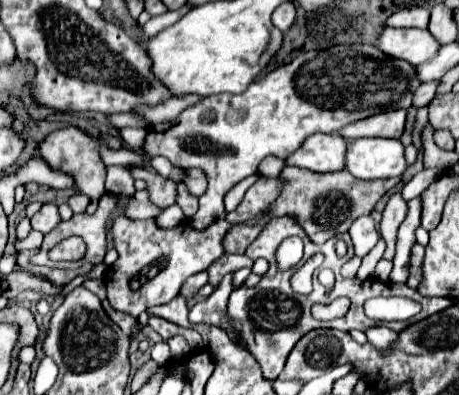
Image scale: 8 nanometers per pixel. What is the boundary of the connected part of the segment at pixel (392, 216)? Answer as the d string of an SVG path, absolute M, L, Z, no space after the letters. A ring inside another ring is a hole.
M395 192L387 202L387 206L383 210L383 220L379 224L379 232L381 232L383 240L387 242L387 248L383 254L385 260L393 260L393 256L395 256L397 230L399 230L401 222L405 220L405 214L407 214L407 202L401 198L401 192Z

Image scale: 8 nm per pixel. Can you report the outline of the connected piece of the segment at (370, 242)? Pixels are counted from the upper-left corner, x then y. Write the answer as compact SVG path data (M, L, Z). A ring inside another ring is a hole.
M361 216L357 218L351 228L349 228L353 246L355 246L355 254L357 256L367 256L371 252L371 248L377 244L379 240L379 232L375 228L375 222L371 216Z

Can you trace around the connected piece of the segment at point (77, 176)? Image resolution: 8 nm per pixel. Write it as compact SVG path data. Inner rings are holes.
M67 126L67 128L51 132L41 142L39 150L41 150L43 160L51 166L51 170L59 170L63 174L69 174L75 180L77 190L87 194L91 200L99 200L105 194L105 164L101 160L101 152L99 152L101 144L107 144L111 150L121 148L121 142L115 136L109 136L109 134L91 136L77 126Z

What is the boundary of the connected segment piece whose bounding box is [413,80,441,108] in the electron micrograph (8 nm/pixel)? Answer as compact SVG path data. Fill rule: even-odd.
M429 80L429 82L421 84L419 90L415 92L415 102L413 102L413 106L417 106L417 108L419 108L419 106L427 106L427 104L431 102L431 98L435 96L439 84L441 84L441 80Z

